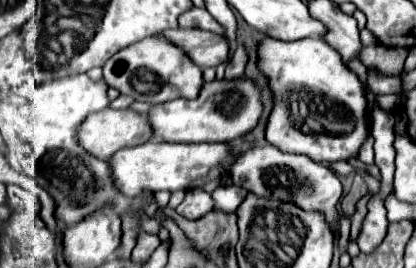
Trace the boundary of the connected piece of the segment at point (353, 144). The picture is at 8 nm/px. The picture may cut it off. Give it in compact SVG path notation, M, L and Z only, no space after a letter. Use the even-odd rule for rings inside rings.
M264 38L258 48L258 66L268 76L270 88L274 92L274 110L266 126L266 140L272 146L280 148L282 152L304 154L316 162L328 162L328 164L358 156L360 148L370 136L366 84L342 62L338 52L334 52L330 44L316 38L304 38L296 42Z

